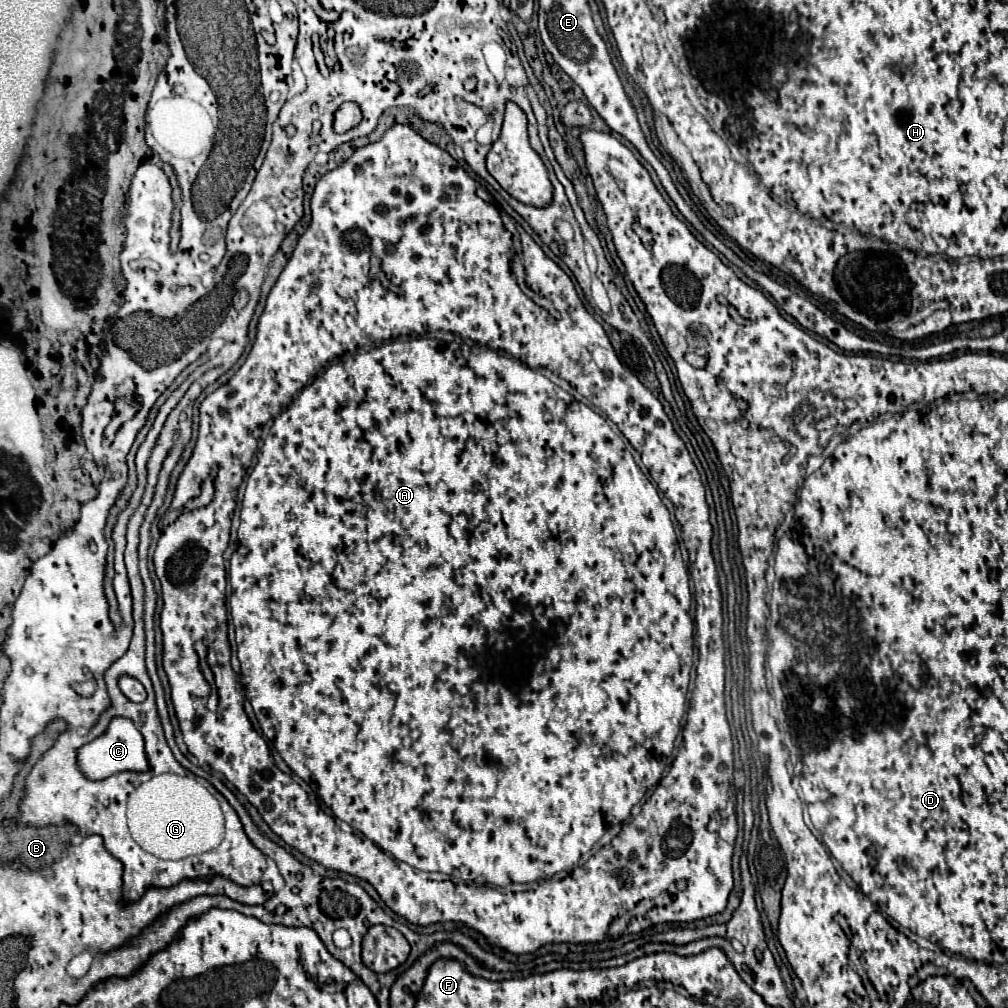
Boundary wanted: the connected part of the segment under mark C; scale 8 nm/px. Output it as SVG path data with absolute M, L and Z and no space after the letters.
M115 716L101 736L83 744L77 750L77 766L87 780L105 780L119 772L147 772L147 770L151 770L149 758L145 754L143 734L125 716Z

